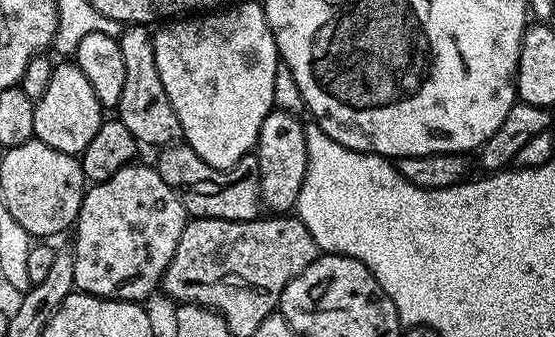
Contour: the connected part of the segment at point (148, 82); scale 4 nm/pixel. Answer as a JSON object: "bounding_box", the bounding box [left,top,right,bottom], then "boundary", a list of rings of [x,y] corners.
{"bounding_box":[115,25,182,149],"boundary":[[[129,25],[120,32],[117,44],[123,49],[123,97],[119,97],[115,111],[121,123],[131,129],[138,144],[164,149],[176,144],[182,134],[171,97],[167,97],[167,89],[163,89],[159,78],[159,65],[155,65],[153,36],[154,32],[145,25]]]}

